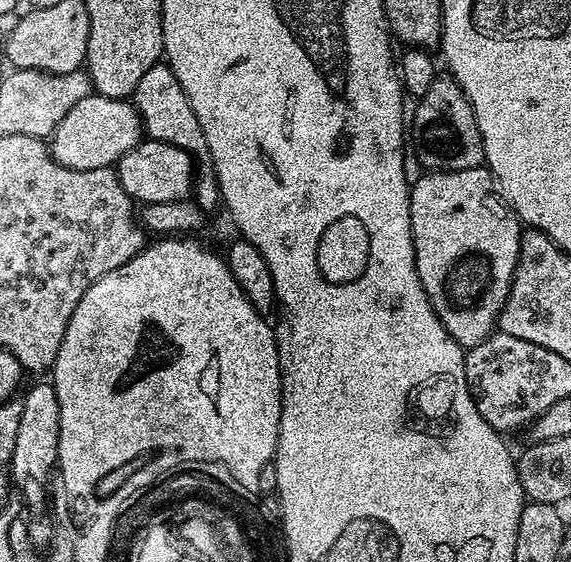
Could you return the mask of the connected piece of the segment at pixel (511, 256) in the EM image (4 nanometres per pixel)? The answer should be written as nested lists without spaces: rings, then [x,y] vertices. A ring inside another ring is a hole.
[[[485,167],[450,173],[422,172],[421,178],[412,182],[409,206],[417,274],[435,315],[462,347],[483,343],[483,339],[494,332],[497,314],[501,311],[502,303],[509,298],[509,288],[521,250],[521,222],[501,200],[495,178]]]

